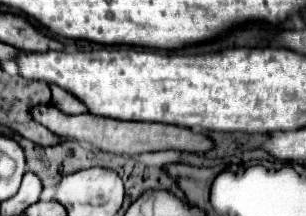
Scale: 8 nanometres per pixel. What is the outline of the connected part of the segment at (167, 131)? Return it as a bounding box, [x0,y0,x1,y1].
[29,104,213,154]

